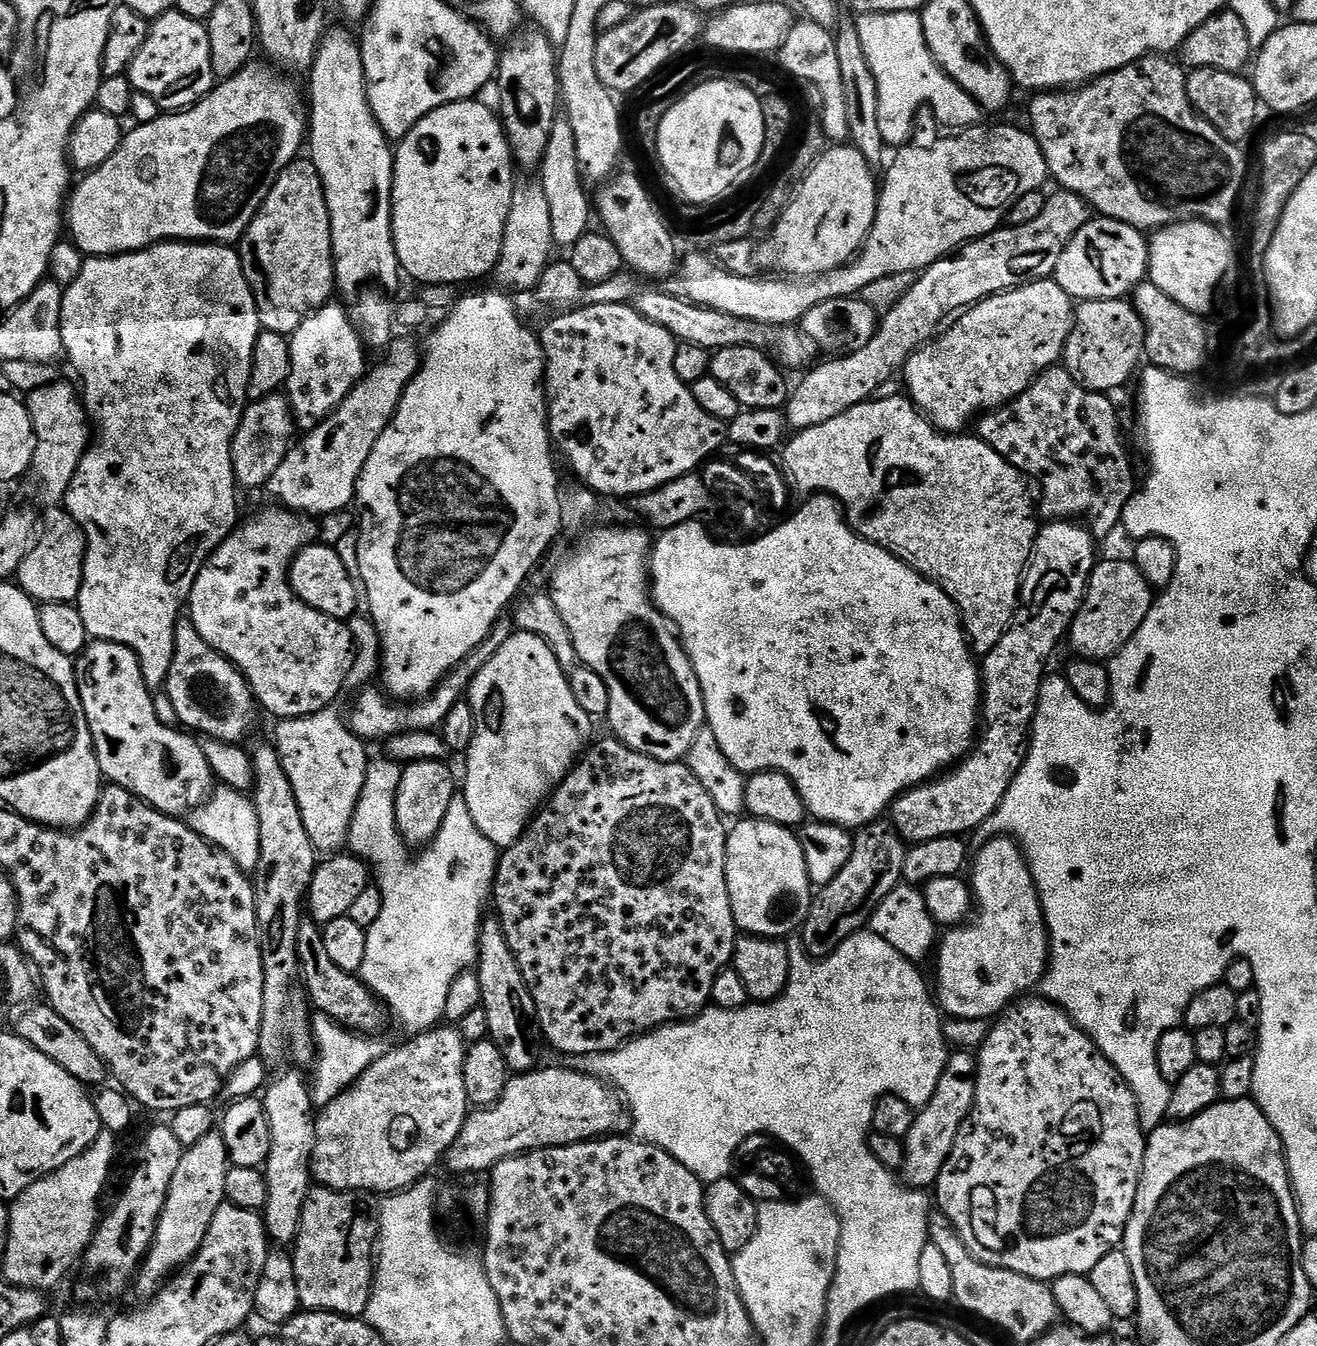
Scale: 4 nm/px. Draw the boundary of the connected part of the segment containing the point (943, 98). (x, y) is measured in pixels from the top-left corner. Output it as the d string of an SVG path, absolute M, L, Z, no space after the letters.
M914 12L902 14L870 14L856 20L856 29L866 50L866 62L874 74L878 86L878 126L889 149L899 150L909 143L916 115L923 104L929 104L932 112L948 130L974 128L985 119L986 113L979 102L958 82L954 82L936 65L936 59L926 46L922 34L922 22Z

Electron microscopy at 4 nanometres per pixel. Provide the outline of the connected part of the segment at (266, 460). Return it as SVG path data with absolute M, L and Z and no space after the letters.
M273 394L267 396L265 400L251 401L245 407L238 430L232 439L232 470L236 483L241 489L263 489L267 485L270 474L274 474L274 470L278 470L278 466L282 466L282 462L286 458L292 440L290 438L292 432L294 433L292 410L288 407L288 401L283 395Z

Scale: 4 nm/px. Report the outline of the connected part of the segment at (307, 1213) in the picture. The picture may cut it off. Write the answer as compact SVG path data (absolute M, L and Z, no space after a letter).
M316 1186L311 1189L302 1206L302 1222L294 1241L294 1249L291 1253L294 1274L298 1282L298 1298L300 1299L301 1309L314 1312L337 1312L343 1316L363 1317L368 1310L368 1300L372 1296L372 1281L374 1279L374 1253L378 1248L378 1237L380 1234L380 1221L374 1211L374 1204L371 1204L367 1195L358 1192L335 1192L332 1188Z

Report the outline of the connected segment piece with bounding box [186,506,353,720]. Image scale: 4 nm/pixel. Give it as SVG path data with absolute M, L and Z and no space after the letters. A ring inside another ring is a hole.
M279 506L271 507L266 509L265 512L254 513L244 525L241 526L240 524L234 527L232 533L213 550L212 555L209 556L208 561L202 566L202 570L194 582L192 592L186 601L186 612L191 619L192 625L196 627L198 634L202 634L205 642L215 652L219 652L220 655L230 661L240 671L241 676L247 680L248 687L251 688L253 697L261 709L265 708L270 715L276 716L275 718L283 718L285 720L298 719L300 716L312 716L315 712L322 711L322 709L329 705L337 703L336 695L342 692L344 679L351 668L353 642L351 632L345 621L335 620L318 610L314 610L310 606L306 606L294 594L292 585L288 582L288 570L292 567L292 560L296 557L297 552L304 547L309 539L308 532L304 529L305 521L297 513L289 512Z

